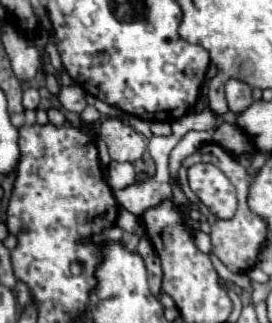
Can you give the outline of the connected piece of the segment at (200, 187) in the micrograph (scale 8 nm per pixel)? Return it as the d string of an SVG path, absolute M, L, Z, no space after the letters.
M199 163L189 169L189 185L197 197L219 219L231 219L237 209L237 195L231 181L215 165Z

